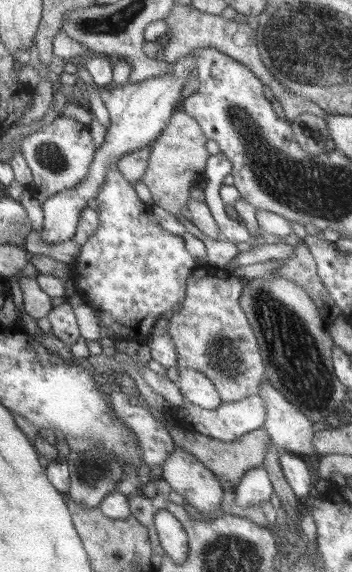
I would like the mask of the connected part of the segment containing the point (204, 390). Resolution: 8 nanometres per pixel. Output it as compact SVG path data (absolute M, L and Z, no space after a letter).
M179 367L179 379L176 384L190 403L203 409L215 410L222 405L222 398L213 380L201 371Z

